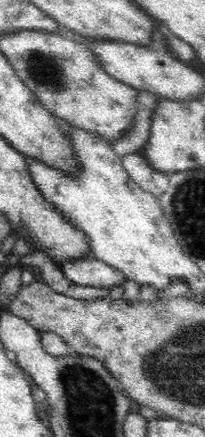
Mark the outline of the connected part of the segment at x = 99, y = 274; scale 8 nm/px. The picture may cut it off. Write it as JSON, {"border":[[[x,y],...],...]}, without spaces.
{"border":[[[96,257],[68,259],[60,266],[66,279],[78,286],[94,286],[110,289],[115,284],[122,285],[125,276],[122,271],[98,260]]]}

